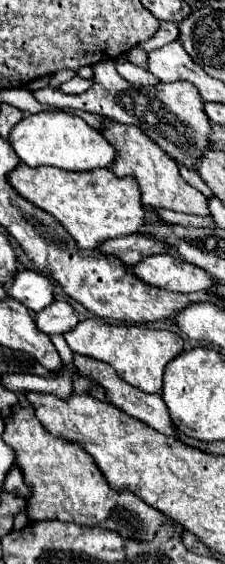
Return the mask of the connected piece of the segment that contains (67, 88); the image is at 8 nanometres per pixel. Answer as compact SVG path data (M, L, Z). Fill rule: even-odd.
M74 77L74 79L70 79L70 81L66 81L66 83L62 83L60 85L60 89L64 91L64 93L84 93L84 91L88 91L92 87L92 81L88 81L88 79L82 79L82 77Z

